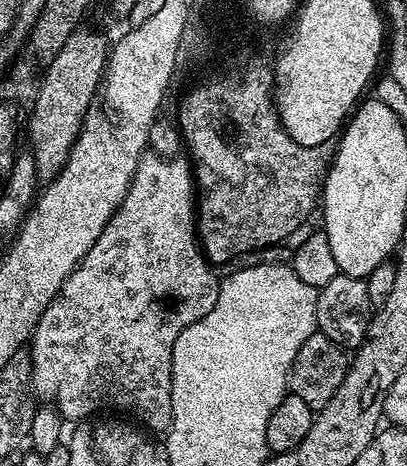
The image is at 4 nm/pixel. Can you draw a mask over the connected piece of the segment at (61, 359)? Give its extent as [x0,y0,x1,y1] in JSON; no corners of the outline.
[27,154,219,433]

